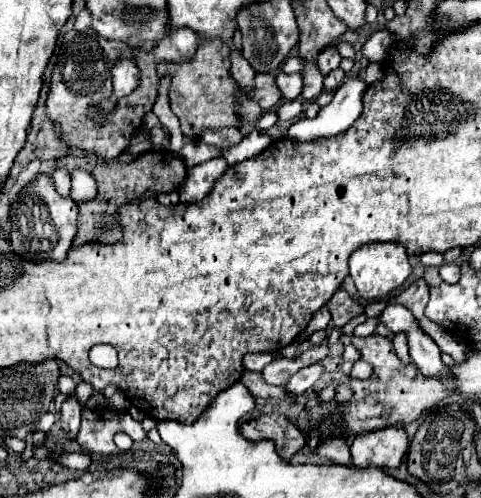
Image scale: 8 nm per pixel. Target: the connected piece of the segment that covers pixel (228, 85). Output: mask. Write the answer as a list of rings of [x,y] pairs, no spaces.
[[[203,38],[199,42],[197,54],[193,60],[183,62],[183,64],[161,64],[159,66],[159,76],[171,74],[171,88],[169,88],[169,102],[173,114],[181,122],[183,135],[199,138],[201,134],[211,128],[219,130],[225,126],[239,126],[235,116],[241,114],[243,122],[255,122],[261,116],[261,108],[253,100],[237,100],[235,92],[235,80],[231,78],[231,64],[229,64],[229,46],[221,38]]]

